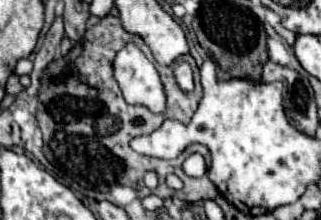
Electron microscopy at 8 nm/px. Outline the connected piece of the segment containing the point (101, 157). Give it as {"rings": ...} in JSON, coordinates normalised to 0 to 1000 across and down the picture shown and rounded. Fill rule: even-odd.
{"rings":[[[252,195],[234,205],[209,250],[190,250],[178,268],[165,268],[146,314],[140,341],[128,350],[128,414],[121,414],[121,495],[115,495],[115,550],[134,605],[134,695],[153,723],[153,741],[165,741],[178,768],[202,777],[227,823],[240,823],[252,850],[265,859],[296,859],[296,868],[333,868],[352,832],[377,832],[377,841],[408,841],[433,895],[452,895],[464,877],[495,886],[502,905],[514,895],[539,895],[545,859],[520,850],[514,805],[526,786],[545,786],[558,814],[570,814],[570,859],[551,868],[551,895],[583,914],[583,923],[607,923],[607,914],[639,914],[639,905],[670,905],[682,886],[682,859],[657,832],[657,814],[645,795],[620,805],[620,814],[595,814],[564,777],[564,741],[576,732],[576,714],[589,714],[601,686],[632,695],[645,750],[657,732],[657,695],[639,659],[595,659],[583,686],[570,686],[551,723],[477,723],[477,714],[452,714],[421,695],[402,668],[402,641],[414,623],[433,614],[464,614],[477,595],[489,595],[508,550],[520,541],[545,541],[564,550],[570,568],[583,568],[632,441],[632,405],[620,377],[620,305],[607,286],[607,268],[595,250],[570,250],[551,268],[551,286],[583,277],[601,305],[601,341],[607,341],[607,405],[601,423],[576,432],[545,359],[539,359],[539,295],[495,295],[489,277],[477,277],[477,295],[489,305],[495,341],[502,341],[502,377],[514,386],[514,432],[520,432],[520,495],[508,514],[470,514],[458,486],[445,477],[402,477],[383,432],[371,414],[352,414],[352,532],[327,505],[327,468],[315,459],[315,414],[302,395],[283,395],[277,377],[265,377],[227,314],[227,277],[252,250]],[[439,532],[452,559],[445,568],[421,568],[414,550]],[[452,777],[489,777],[495,795],[495,850],[489,859],[458,859],[445,832],[445,795]]]}

